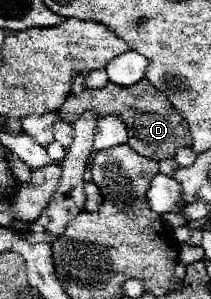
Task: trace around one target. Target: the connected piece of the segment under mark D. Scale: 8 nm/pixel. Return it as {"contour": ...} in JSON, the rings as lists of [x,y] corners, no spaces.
{"contour":[[[147,78],[139,80],[137,84],[125,88],[125,86],[115,86],[113,82],[107,82],[103,88],[87,88],[79,94],[69,94],[63,102],[63,106],[57,110],[59,118],[65,122],[75,122],[75,118],[81,118],[83,112],[95,112],[99,118],[103,116],[119,116],[125,126],[129,140],[127,144],[141,156],[153,158],[153,160],[165,160],[173,158],[177,148],[191,146],[191,134],[185,118],[171,106],[171,102],[165,98],[163,92],[159,92]]]}

